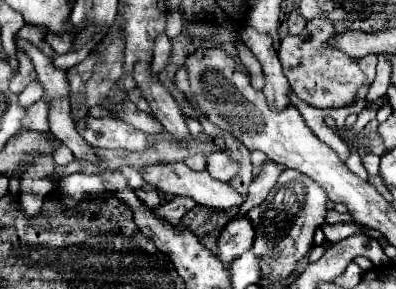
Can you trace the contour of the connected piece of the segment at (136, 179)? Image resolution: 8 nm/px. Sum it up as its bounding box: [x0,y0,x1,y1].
[119,166,149,190]

